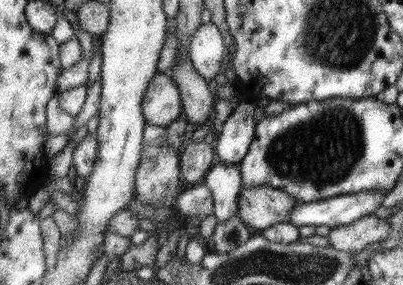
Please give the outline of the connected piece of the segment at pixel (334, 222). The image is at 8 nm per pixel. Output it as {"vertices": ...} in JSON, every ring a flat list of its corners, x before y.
{"vertices":[[362,192,321,201,299,202,291,210,289,222,294,226,346,226,370,216,381,207,385,192]]}

